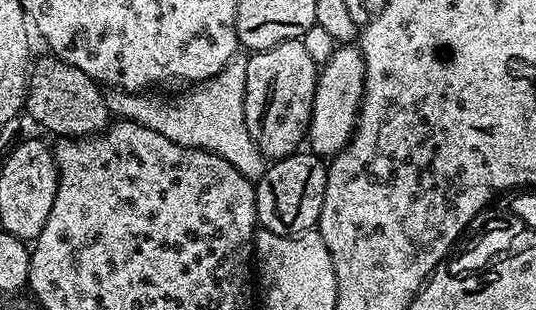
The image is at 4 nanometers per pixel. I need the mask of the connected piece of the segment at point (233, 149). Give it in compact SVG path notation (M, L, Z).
M245 54L235 55L234 60L223 71L216 73L216 77L187 86L175 99L161 99L160 96L154 95L158 93L107 90L106 108L111 116L144 125L160 133L160 137L176 141L176 145L224 157L224 161L240 169L244 177L257 181L260 177L264 177L268 160L258 152L258 146L252 141L252 133L248 133L248 125L244 121L244 97L248 81L246 61Z

